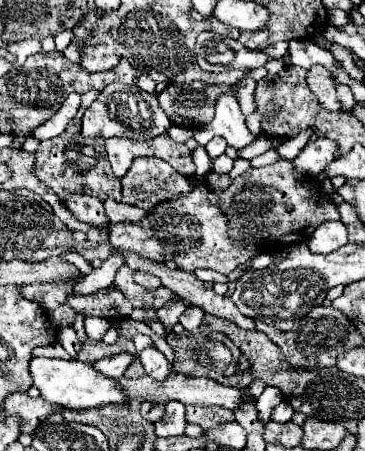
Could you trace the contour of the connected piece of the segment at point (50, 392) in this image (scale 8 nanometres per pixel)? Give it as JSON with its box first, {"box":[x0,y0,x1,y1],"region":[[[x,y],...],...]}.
{"box":[30,358,126,410],"region":[[[32,358],[30,360],[30,374],[34,386],[40,390],[40,396],[52,404],[72,410],[96,408],[102,404],[122,404],[126,396],[122,394],[116,380],[110,380],[94,370],[94,366],[80,362],[80,360],[54,360],[54,358]]]}

